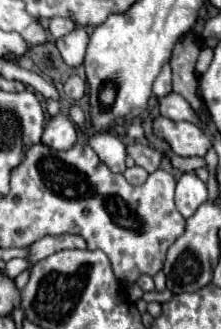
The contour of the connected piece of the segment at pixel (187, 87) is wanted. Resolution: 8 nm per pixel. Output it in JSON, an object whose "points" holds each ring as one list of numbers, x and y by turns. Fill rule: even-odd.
{"points":[[185,35,173,51,171,71,173,71,173,91,185,97,193,111,201,109,201,99,197,99,197,77,195,77,195,61,199,57,199,45,191,35]]}

